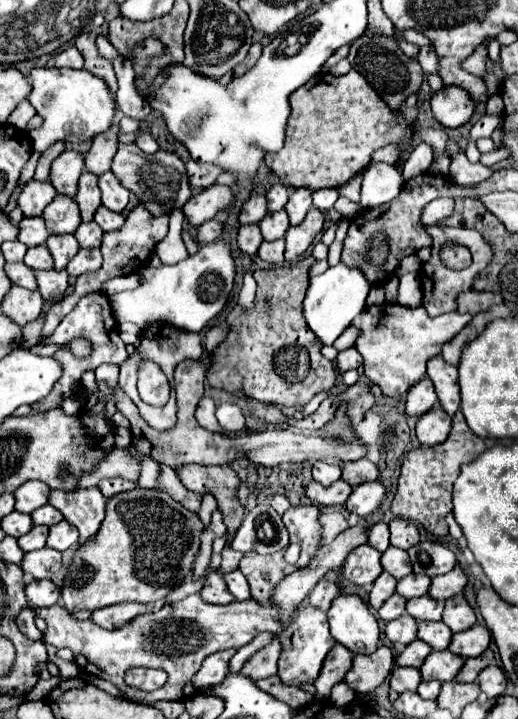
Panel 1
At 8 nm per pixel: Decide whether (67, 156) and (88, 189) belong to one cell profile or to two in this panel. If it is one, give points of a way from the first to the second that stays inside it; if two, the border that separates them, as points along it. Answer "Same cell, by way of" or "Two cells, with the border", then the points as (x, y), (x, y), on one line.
Two cells, with the border (75, 199), (78, 190), (79, 178), (82, 176), (82, 173), (85, 170)

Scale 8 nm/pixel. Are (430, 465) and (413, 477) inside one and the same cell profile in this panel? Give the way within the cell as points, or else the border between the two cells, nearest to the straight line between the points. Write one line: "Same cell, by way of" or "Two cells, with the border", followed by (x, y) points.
Same cell, by way of (422, 472)

